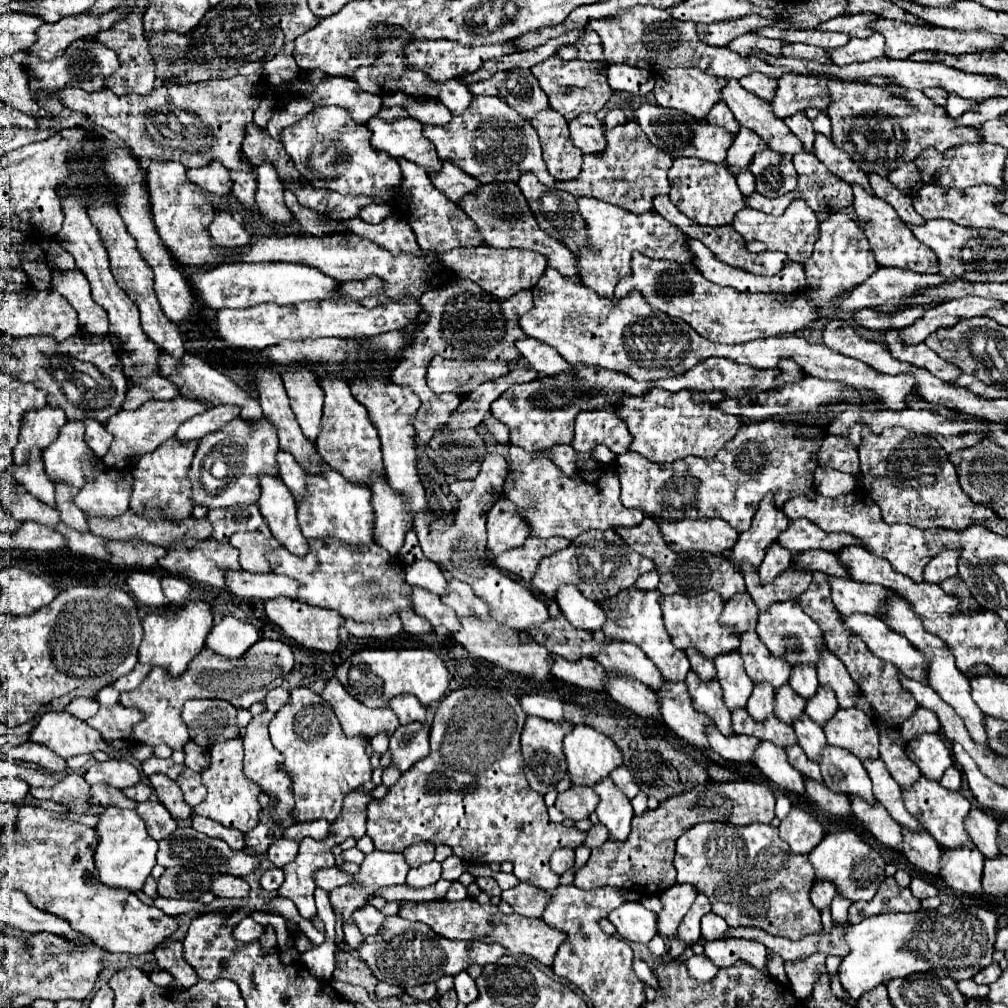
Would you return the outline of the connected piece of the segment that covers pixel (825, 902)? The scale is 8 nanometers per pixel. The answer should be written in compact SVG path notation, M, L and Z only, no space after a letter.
M816 882L810 890L812 904L822 912L826 906L830 906L832 898L836 896L836 888L830 882Z

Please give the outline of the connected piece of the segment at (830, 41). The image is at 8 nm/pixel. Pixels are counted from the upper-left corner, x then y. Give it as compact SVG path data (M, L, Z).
M768 26L758 30L760 36L766 38L780 38L784 42L802 42L802 44L812 44L820 48L840 48L844 46L850 36L844 36L844 32L824 32L824 30L784 30L778 26Z

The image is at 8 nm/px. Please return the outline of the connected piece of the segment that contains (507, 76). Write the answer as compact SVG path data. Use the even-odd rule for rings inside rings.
M518 68L512 72L496 72L492 80L466 84L472 94L498 96L508 106L512 106L526 120L534 118L540 110L548 106L548 98L540 92L538 80L528 68Z

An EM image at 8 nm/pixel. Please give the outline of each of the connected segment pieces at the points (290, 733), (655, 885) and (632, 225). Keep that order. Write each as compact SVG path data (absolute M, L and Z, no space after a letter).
M306 686L290 690L288 702L270 720L270 738L276 750L284 756L282 766L292 780L296 800L292 818L296 822L318 818L334 822L342 812L344 796L368 782L372 776L366 738L346 738L332 706Z
M708 782L706 788L698 786L692 792L684 792L678 796L670 796L664 800L656 810L648 810L644 816L632 818L632 832L626 842L606 840L600 848L594 848L590 854L590 860L576 872L574 886L582 890L598 888L598 886L618 886L626 890L634 890L640 894L662 894L670 886L674 886L676 880L676 868L672 864L674 860L674 842L684 832L684 828L690 828L698 822L730 822L736 826L746 826L752 822L764 822L770 824L774 820L774 794L758 782L730 782L730 784L716 784Z
M578 196L576 204L580 216L584 218L588 244L590 244L574 254L578 264L578 274L580 274L580 282L586 288L592 288L598 296L612 296L618 280L628 274L626 270L632 252L640 252L644 256L660 258L660 260L676 260L676 262L690 262L692 258L684 242L684 234L674 224L668 224L668 220L664 220L654 210L644 214L634 214L634 212L626 212L624 208L616 208L614 204L604 204L602 200L588 196Z

